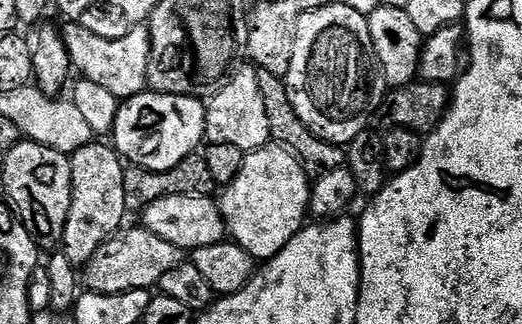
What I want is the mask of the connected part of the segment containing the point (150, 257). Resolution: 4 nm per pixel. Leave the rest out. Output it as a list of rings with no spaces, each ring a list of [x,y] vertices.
[[[124,227],[114,233],[104,245],[87,260],[81,269],[81,281],[90,292],[117,295],[125,291],[138,289],[154,290],[165,271],[173,271],[173,267],[184,264],[184,250],[173,243],[153,235],[149,230],[136,227]]]

